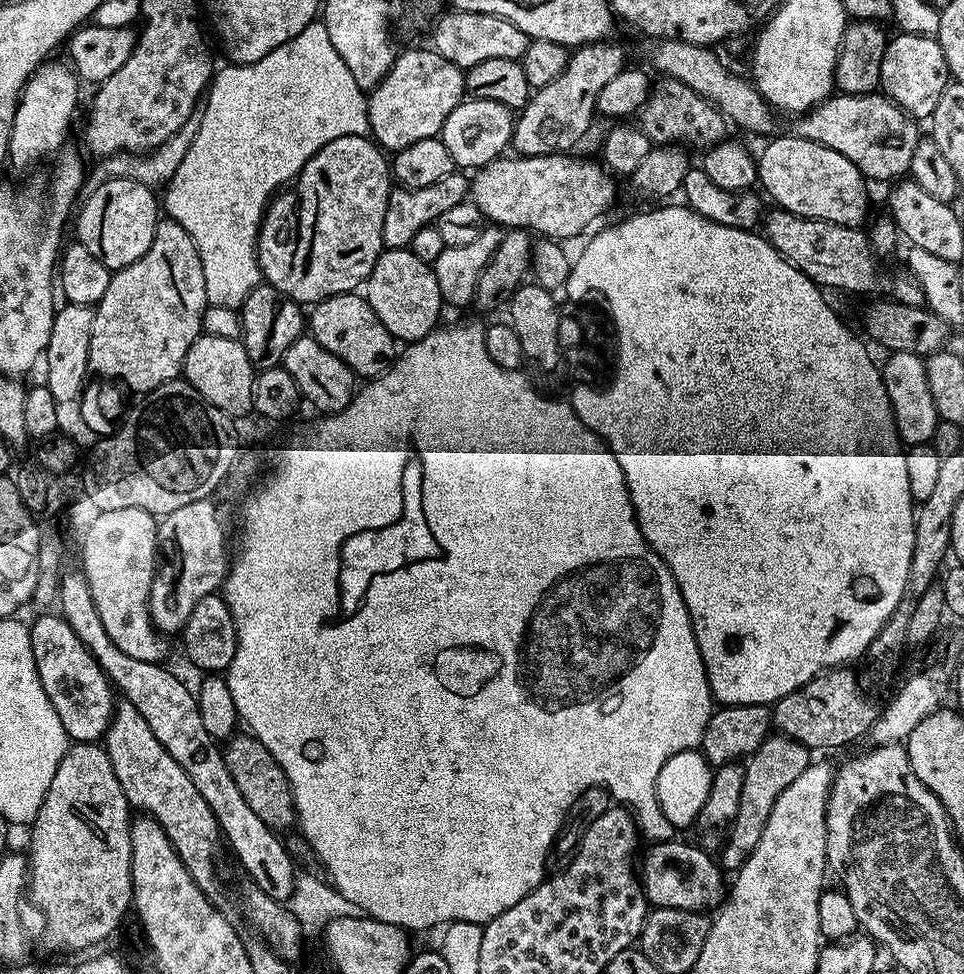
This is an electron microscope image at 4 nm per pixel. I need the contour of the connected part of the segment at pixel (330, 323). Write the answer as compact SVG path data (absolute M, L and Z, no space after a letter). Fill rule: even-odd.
M344 292L340 296L331 296L315 305L310 312L310 334L319 344L326 346L326 350L330 350L330 354L342 358L342 362L346 362L346 366L350 366L360 378L381 376L383 372L387 372L392 367L392 361L398 355L397 341L388 333L386 326L382 326L382 322L374 314L367 299L356 292Z

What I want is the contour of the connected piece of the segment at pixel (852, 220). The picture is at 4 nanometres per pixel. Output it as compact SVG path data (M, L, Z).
M796 136L796 211L793 214L861 227L869 219L867 186L866 177L850 158L838 154L838 150Z

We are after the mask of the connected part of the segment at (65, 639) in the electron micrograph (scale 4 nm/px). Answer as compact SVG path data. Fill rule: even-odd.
M40 616L30 624L30 646L34 650L34 662L42 690L54 706L69 741L90 744L99 741L108 731L114 707L114 689L98 662L82 646L78 634L70 630L63 616Z

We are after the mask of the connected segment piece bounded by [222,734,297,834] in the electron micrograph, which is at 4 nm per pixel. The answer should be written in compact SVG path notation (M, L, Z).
M236 734L223 745L222 751L226 770L230 770L230 778L234 778L238 785L238 791L242 793L242 798L246 798L246 803L250 805L250 810L266 822L272 831L277 834L284 834L289 831L288 827L297 823L296 803L292 797L292 787L274 754L262 746L262 742L251 734Z

